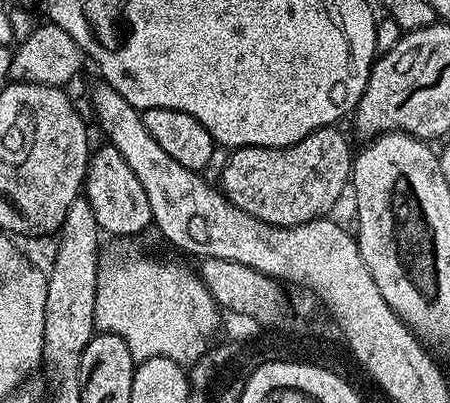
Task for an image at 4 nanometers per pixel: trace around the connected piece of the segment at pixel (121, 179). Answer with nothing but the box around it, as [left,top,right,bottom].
[83,145,153,236]

